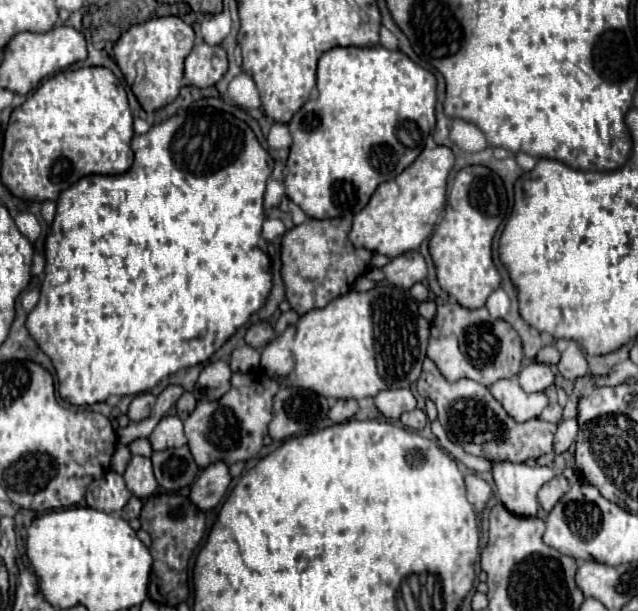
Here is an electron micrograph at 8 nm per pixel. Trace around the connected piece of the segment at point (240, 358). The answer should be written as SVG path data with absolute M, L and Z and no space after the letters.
M248 344L234 348L230 356L230 368L232 372L252 372L260 368L260 350Z

